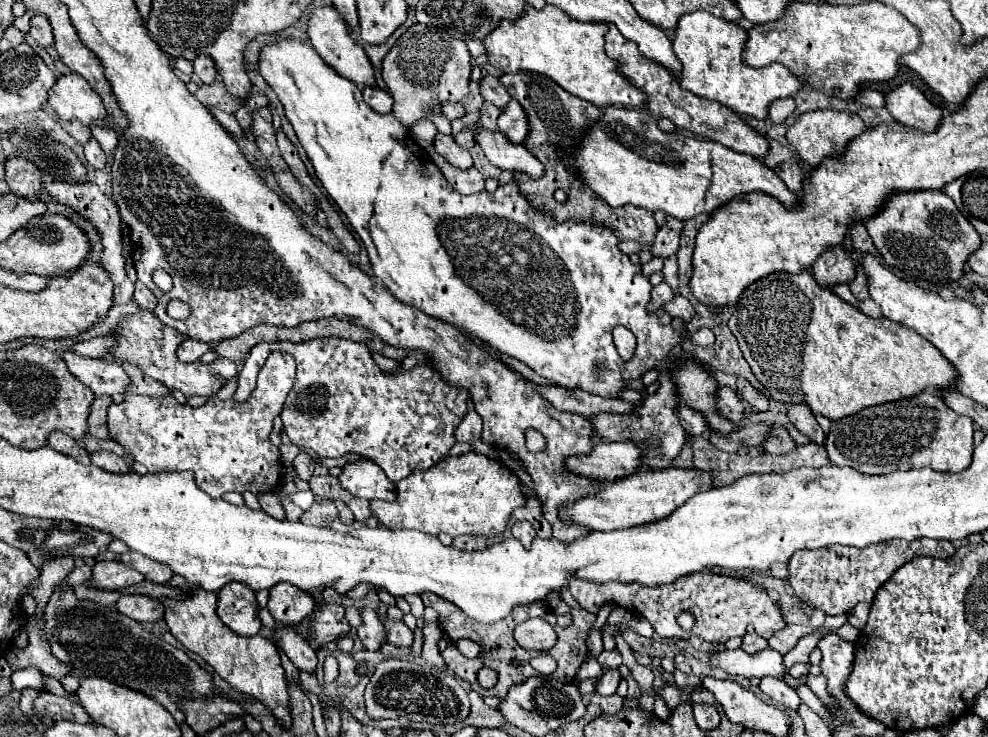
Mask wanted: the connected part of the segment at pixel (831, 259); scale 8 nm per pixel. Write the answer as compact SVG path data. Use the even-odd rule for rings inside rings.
M832 246L822 252L812 264L814 280L824 288L834 288L838 284L850 284L856 276L856 266L848 254L844 254L842 246Z

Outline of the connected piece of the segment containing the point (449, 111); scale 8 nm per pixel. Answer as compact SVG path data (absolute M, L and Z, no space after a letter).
M442 102L442 104L440 104L440 110L442 110L442 114L444 114L448 120L456 120L456 118L460 118L460 116L466 114L466 110L464 110L462 104L452 104L452 102Z

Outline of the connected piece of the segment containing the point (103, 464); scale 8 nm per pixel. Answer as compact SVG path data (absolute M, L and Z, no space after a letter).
M94 452L92 454L92 464L100 466L100 468L104 468L108 472L114 472L114 474L128 474L130 472L128 464L120 456L116 456L112 452Z

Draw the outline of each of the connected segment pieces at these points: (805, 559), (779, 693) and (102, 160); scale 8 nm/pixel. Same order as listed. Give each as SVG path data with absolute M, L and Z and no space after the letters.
M918 538L912 542L884 542L868 546L864 550L852 546L828 546L824 550L800 550L788 560L788 586L794 594L812 608L818 608L830 616L848 614L858 602L872 602L878 588L914 556L932 556L948 560L954 554L952 542L928 542Z
M762 678L760 690L764 694L768 694L772 698L772 702L778 704L778 706L784 706L784 708L790 708L790 710L798 710L798 706L800 706L798 694L786 682L780 682L776 678Z
M90 138L86 144L84 144L84 154L86 154L86 160L94 166L94 168L106 168L106 152L102 150L102 146L98 144L96 138Z

